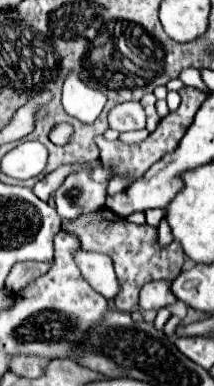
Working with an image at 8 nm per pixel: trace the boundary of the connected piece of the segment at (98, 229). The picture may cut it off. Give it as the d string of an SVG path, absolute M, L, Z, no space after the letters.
M99 209L87 215L81 215L75 221L65 221L65 231L73 233L81 239L81 249L85 251L101 251L107 253L115 263L115 273L119 275L119 293L114 298L115 306L119 311L131 312L137 309L139 303L139 291L145 283L153 279L175 279L181 273L181 267L185 263L183 249L177 241L161 247L157 243L157 229L151 225L135 225L125 221L123 217Z

